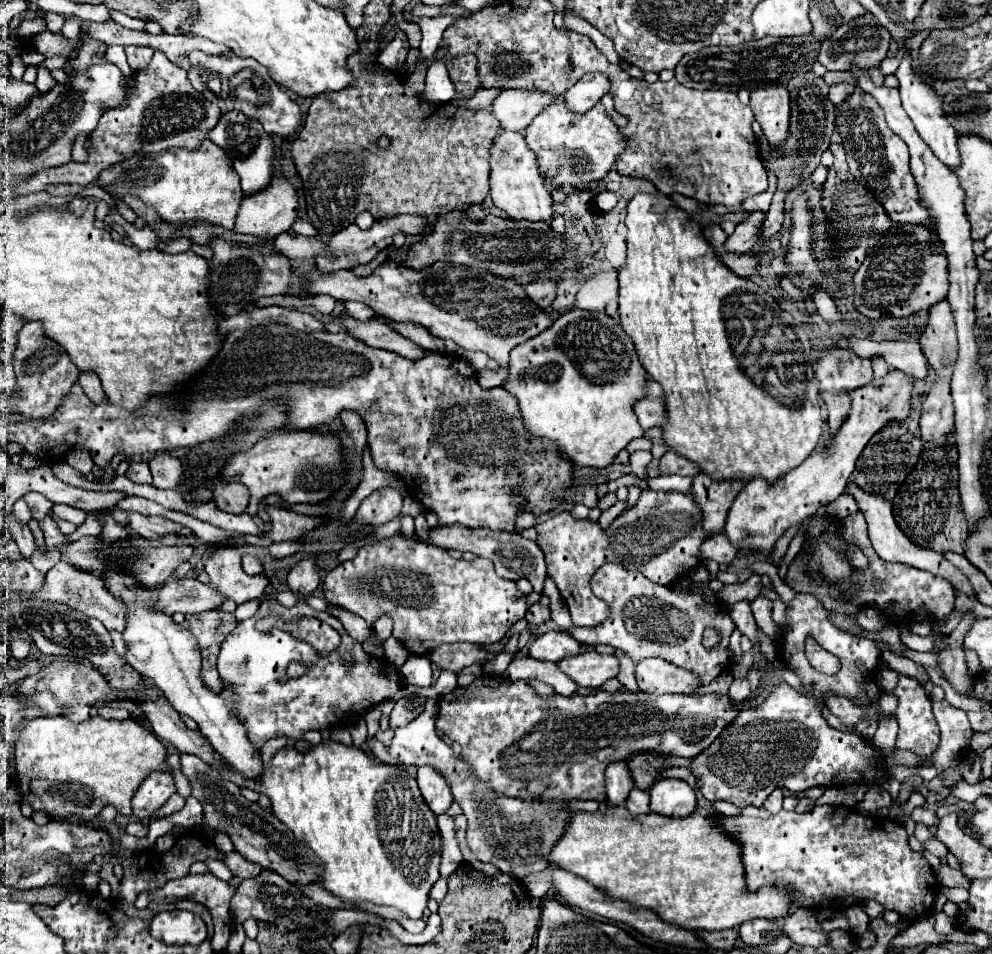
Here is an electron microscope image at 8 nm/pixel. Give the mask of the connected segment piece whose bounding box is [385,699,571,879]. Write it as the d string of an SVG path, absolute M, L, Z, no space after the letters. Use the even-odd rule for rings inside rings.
M427 699L425 711L417 719L413 719L407 727L393 729L393 739L389 745L385 745L387 753L405 765L431 765L449 779L453 797L459 801L463 815L469 821L465 841L481 863L493 863L515 879L525 877L529 871L541 871L549 867L549 849L559 839L565 827L565 819L569 819L571 811L563 809L565 803L521 801L505 795L495 795L479 779L473 779L469 773L471 767L463 759L455 757L451 747L445 745L441 737L437 737L435 715L437 699Z

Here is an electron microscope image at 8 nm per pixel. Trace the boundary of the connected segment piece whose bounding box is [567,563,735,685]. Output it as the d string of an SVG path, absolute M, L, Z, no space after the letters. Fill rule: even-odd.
M603 565L591 579L592 590L599 590L601 581L601 599L607 601L609 605L609 619L605 619L605 623L599 623L597 627L571 627L567 633L577 639L581 645L611 645L615 649L621 649L629 659L633 659L635 663L645 659L645 657L661 657L677 667L683 667L687 671L691 671L693 675L697 675L701 685L709 685L717 675L721 675L723 671L729 669L729 635L735 629L735 623L731 621L729 613L721 607L713 607L709 605L699 593L693 591L673 591L671 587L665 585L657 585L653 581L649 581L645 575L637 573L637 571L625 571L621 565ZM707 627L713 627L719 631L721 641L715 647L705 647L703 645L703 631Z

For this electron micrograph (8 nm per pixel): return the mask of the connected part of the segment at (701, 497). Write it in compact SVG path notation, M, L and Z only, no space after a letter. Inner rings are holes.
M703 473L695 475L693 479L693 499L697 507L703 513L703 527L709 537L715 537L723 531L727 511L737 497L737 493L743 489L745 483L741 481L713 481L707 479Z

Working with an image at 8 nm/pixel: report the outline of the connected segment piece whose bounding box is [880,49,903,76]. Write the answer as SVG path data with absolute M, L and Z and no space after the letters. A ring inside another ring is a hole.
M897 49L897 53L895 53L893 57L889 57L889 55L887 55L887 57L885 57L885 61L882 61L880 64L880 71L883 76L892 75L899 67L901 59L903 59L903 49Z

